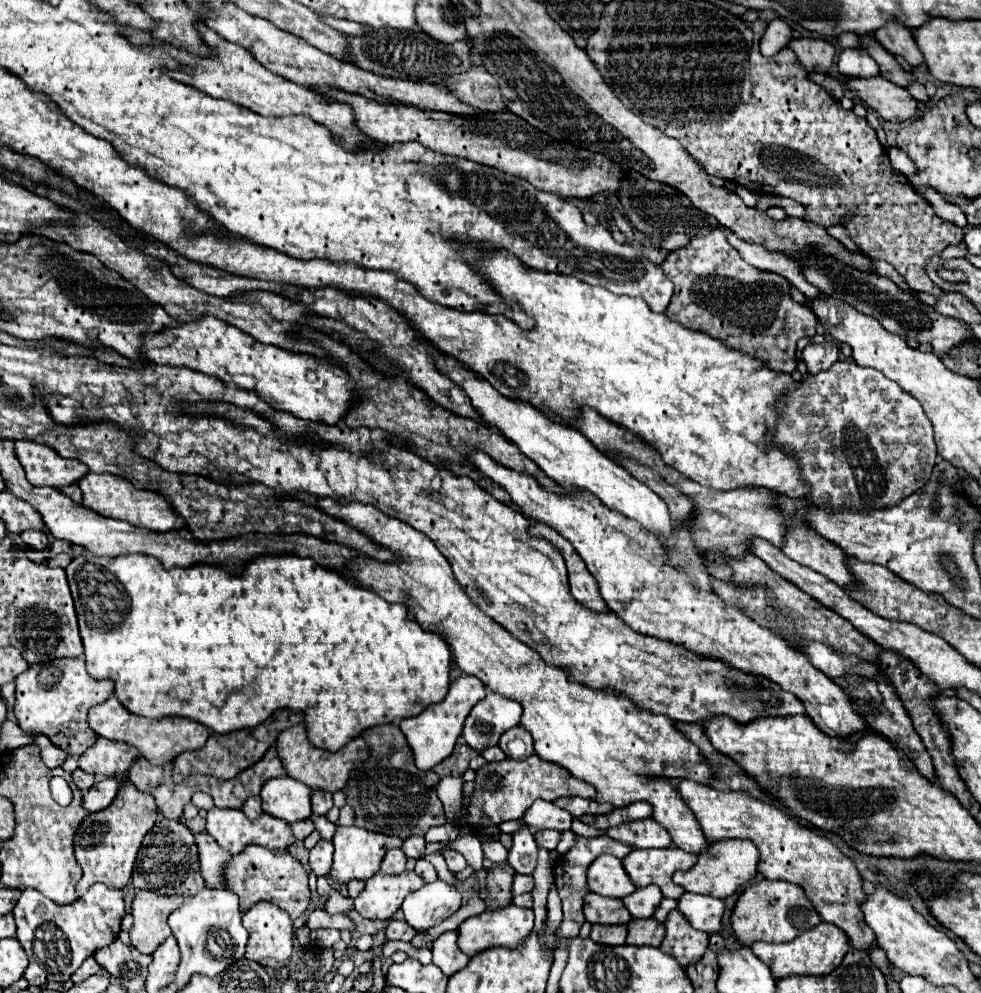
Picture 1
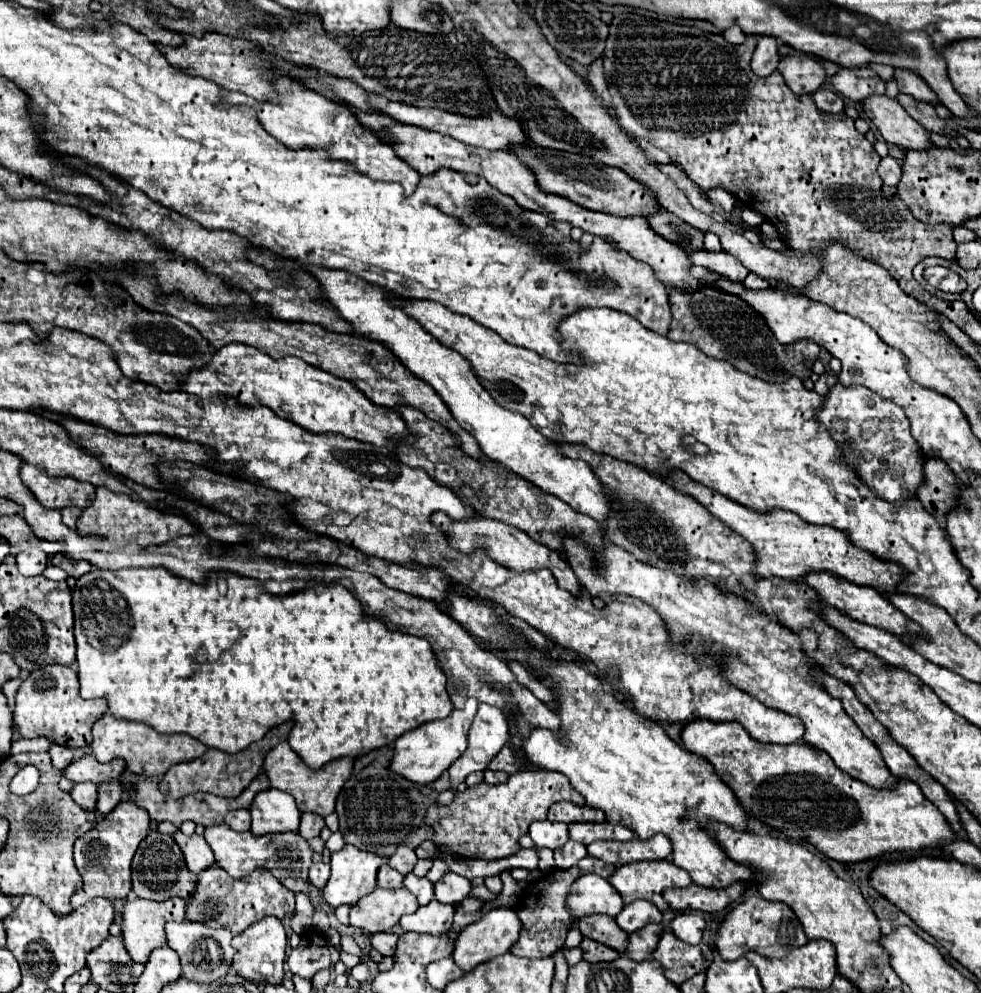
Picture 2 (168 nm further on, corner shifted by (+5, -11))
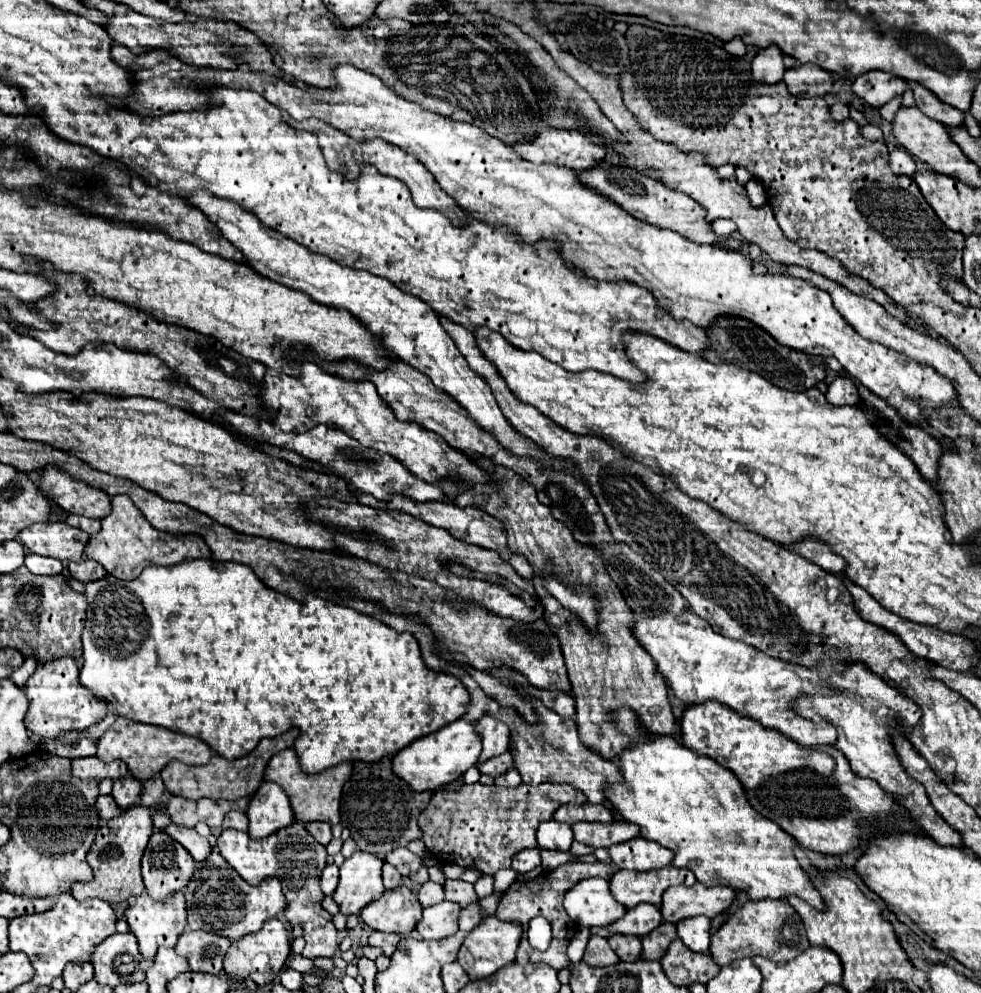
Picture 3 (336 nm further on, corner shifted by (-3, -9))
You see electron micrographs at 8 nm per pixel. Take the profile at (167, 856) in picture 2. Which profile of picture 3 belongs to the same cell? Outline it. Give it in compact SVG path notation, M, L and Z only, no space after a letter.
M162 831L152 833L142 857L142 877L150 897L162 901L182 891L194 869L194 859L180 843Z

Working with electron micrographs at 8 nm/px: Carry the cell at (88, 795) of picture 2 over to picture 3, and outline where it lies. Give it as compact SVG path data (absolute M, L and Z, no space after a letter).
M100 795L100 797L98 797L98 803L96 803L96 809L98 809L98 815L100 815L104 821L122 815L122 811L118 809L116 801L112 799L112 795Z

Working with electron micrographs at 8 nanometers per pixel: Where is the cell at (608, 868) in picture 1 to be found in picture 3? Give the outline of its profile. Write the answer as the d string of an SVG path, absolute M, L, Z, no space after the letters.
M602 877L584 879L566 891L564 909L574 923L584 927L604 927L626 913L626 907L612 897L608 881Z

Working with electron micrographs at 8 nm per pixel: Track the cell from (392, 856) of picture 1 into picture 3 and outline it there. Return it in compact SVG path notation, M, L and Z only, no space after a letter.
M384 863L384 869L382 869L382 881L384 881L384 889L396 889L402 881L402 875L398 873L398 869L394 869L390 863Z

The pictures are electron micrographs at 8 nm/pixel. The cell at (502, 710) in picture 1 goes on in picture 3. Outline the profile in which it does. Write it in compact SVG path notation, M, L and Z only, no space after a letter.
M482 717L478 723L476 723L476 729L478 729L478 735L482 739L482 755L480 755L480 763L496 757L496 755L502 755L504 751L508 751L508 743L510 743L510 731L508 727L498 721L496 717Z

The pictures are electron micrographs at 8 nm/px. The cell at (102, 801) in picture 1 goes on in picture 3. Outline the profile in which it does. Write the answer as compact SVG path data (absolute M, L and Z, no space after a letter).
M124 777L124 779L114 781L112 797L116 799L120 809L128 809L128 807L136 805L140 793L142 793L142 783L134 777Z

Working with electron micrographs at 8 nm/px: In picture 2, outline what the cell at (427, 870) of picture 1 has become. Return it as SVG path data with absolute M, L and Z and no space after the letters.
M410 873L404 879L404 887L416 895L420 905L428 905L434 899L434 885L426 877L416 877L414 873Z

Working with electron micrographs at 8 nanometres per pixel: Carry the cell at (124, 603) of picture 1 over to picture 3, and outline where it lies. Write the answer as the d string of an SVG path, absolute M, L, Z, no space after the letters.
M186 559L176 565L148 565L142 575L134 581L122 581L116 577L106 575L100 581L92 581L86 585L86 599L88 599L88 619L82 633L84 641L84 667L80 671L80 683L90 689L92 693L102 695L108 703L114 705L116 713L146 725L158 725L170 731L178 731L184 735L192 735L202 739L214 753L226 759L238 759L246 753L250 753L260 739L264 737L276 737L292 727L300 729L300 737L293 746L296 755L300 757L300 767L304 773L320 773L328 767L334 767L344 761L366 761L374 763L382 757L394 755L412 741L430 735L444 725L458 721L464 717L470 695L466 693L466 687L452 675L436 673L426 667L418 641L412 633L398 633L392 627L384 625L382 621L358 613L350 607L338 605L330 599L322 599L316 595L308 595L306 603L298 603L292 597L286 597L284 593L278 593L274 589L268 589L258 581L254 571L248 565L242 563L218 563L212 559Z

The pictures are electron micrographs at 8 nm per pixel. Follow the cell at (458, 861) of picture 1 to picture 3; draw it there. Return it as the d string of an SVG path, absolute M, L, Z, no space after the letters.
M448 879L444 885L444 891L446 891L446 899L452 903L458 903L460 907L466 907L466 905L472 905L474 901L478 901L474 885L470 885L466 881Z

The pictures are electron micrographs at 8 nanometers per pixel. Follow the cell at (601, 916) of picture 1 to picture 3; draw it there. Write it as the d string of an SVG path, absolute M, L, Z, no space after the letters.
M614 935L608 939L610 947L614 949L614 953L620 957L620 961L638 961L640 953L642 953L642 943L638 937L632 935Z

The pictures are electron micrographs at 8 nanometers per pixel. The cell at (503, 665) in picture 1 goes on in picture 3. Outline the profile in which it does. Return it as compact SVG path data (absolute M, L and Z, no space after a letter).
M626 707L616 709L616 711L614 711L614 717L616 717L618 729L620 729L624 735L630 735L632 747L630 747L630 749L624 749L622 757L618 759L618 767L620 767L620 771L622 771L624 783L622 783L622 785L612 785L612 787L608 789L610 803L618 809L618 813L620 813L628 823L634 823L634 825L640 827L640 833L642 833L644 839L662 843L664 847L672 849L672 851L674 851L674 863L672 863L674 867L678 867L678 869L690 869L690 871L696 875L696 879L698 879L700 883L704 883L704 885L730 885L732 889L742 889L742 891L750 893L750 899L754 899L754 901L766 899L766 897L770 897L770 899L786 899L786 897L790 897L790 895L798 895L798 897L802 897L806 903L814 905L814 909L822 909L822 907L824 907L824 905L822 905L822 897L818 897L818 889L814 889L814 883L810 881L808 873L800 867L798 859L794 857L796 841L794 841L788 833L784 833L774 821L764 819L762 815L758 815L758 813L748 805L746 795L744 795L744 789L742 789L742 785L740 785L740 781L736 779L734 773L726 771L724 767L720 767L720 765L718 765L716 761L712 761L710 757L700 757L700 755L692 753L692 751L686 749L682 743L678 743L674 737L654 737L654 739L648 739L648 735L642 731L640 723L638 723L636 717L634 717L634 711L630 711L630 709L626 709Z

